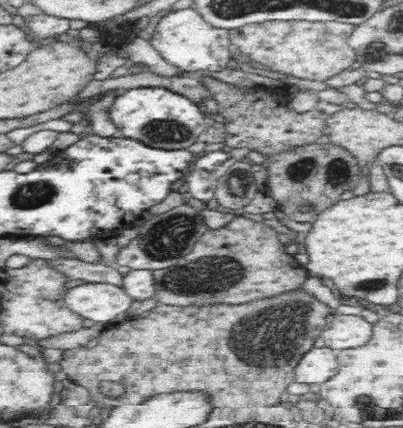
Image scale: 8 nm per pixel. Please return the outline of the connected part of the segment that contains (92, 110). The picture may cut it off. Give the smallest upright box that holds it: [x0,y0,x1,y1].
[80,91,124,137]

